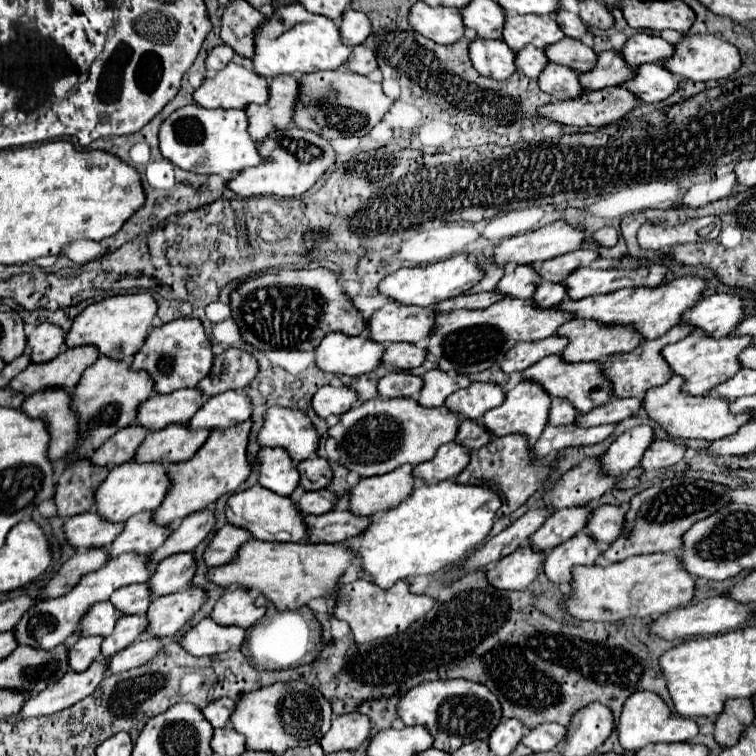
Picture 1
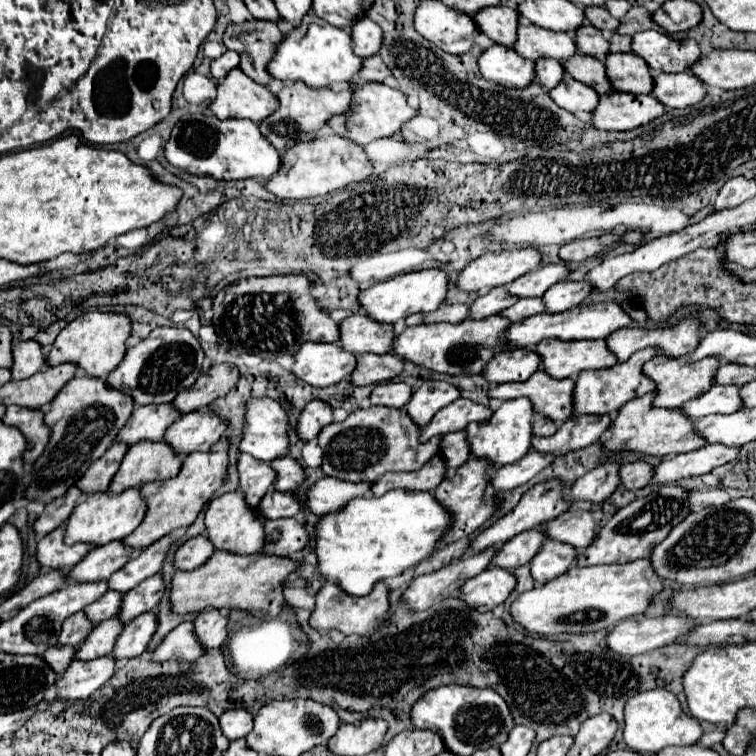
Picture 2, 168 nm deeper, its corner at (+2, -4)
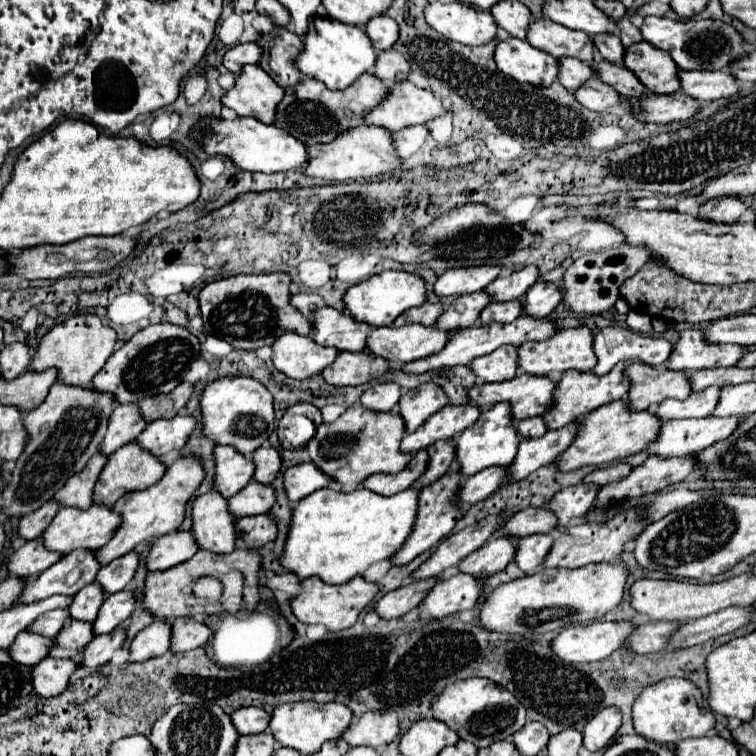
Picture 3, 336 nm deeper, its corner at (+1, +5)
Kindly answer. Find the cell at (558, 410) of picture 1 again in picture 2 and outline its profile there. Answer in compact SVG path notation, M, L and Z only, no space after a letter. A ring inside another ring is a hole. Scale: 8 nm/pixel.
M534 417L534 435L542 435L542 437L548 437L548 435L554 435L558 427L550 421L550 419L540 419L540 417Z

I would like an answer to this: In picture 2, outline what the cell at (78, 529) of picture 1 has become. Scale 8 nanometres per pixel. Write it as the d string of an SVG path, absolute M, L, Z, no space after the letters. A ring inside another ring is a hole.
M56 529L42 537L36 545L36 561L42 569L72 569L92 547L86 543L66 545L64 543L64 529Z

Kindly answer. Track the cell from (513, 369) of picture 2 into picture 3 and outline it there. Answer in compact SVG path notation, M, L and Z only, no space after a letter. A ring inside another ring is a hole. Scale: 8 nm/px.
M505 344L487 356L475 358L471 362L471 370L483 382L503 382L507 378L515 378L517 360L519 360L517 348L511 344Z

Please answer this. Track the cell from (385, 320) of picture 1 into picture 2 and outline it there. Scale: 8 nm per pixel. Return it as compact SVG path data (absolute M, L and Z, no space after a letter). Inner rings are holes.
M366 315L346 317L340 323L340 347L358 355L358 353L388 353L394 341L390 325L376 323Z

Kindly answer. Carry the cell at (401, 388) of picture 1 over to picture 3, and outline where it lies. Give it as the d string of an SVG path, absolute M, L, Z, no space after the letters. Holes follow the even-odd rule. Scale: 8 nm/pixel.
M385 382L385 384L375 384L361 396L361 404L369 410L379 410L379 412L389 412L397 406L401 398L401 386L395 382Z

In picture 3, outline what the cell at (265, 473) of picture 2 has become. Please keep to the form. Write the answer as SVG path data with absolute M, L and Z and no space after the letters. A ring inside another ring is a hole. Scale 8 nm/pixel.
M217 446L215 458L217 458L215 488L225 498L235 496L253 480L255 462L249 456L235 450L233 446Z

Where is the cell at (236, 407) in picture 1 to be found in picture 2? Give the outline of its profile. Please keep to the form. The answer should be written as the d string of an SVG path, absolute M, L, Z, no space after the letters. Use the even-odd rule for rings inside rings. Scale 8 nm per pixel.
M194 411L176 419L164 435L164 443L170 445L176 455L184 457L194 451L206 451L224 435L224 421L210 415L210 411Z

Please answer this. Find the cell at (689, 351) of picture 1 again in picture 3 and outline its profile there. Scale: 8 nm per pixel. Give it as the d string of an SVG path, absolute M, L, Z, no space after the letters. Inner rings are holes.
M629 362L625 374L631 380L629 402L631 410L645 410L661 404L665 398L683 400L691 394L691 380L687 372L653 368L645 362Z

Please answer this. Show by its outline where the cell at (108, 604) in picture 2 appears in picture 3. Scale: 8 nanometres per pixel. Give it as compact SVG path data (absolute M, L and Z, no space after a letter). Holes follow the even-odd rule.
M93 582L91 586L85 586L83 590L79 590L79 594L73 596L69 614L73 620L95 622L103 602L105 602L105 590L99 586L99 582Z

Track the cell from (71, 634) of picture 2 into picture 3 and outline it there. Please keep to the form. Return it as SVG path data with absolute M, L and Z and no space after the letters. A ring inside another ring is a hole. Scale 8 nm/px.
M53 610L51 614L45 614L43 618L39 618L39 622L35 622L35 626L31 626L29 632L37 632L41 636L47 636L47 638L55 638L61 628L65 626L65 622L69 622L71 616L69 616L69 610Z

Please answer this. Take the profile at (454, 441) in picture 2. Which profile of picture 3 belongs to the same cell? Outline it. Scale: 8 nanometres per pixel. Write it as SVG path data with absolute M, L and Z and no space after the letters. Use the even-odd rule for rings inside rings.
M453 438L451 440L439 440L439 442L431 444L427 448L427 452L429 452L431 462L429 462L423 478L419 478L419 482L413 488L423 488L423 486L435 482L437 478L441 478L449 470L451 462L455 460L455 442L453 442Z

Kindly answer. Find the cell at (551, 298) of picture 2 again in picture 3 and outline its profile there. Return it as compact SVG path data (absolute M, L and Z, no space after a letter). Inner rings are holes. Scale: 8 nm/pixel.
M539 280L529 290L529 294L525 294L523 300L527 302L527 310L523 310L523 314L549 316L557 308L557 304L563 300L563 294L561 294L561 288L555 282Z

